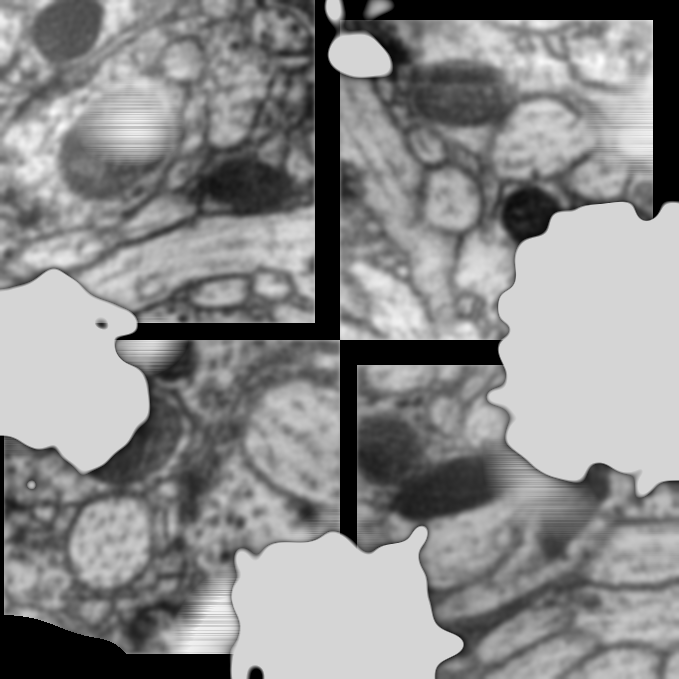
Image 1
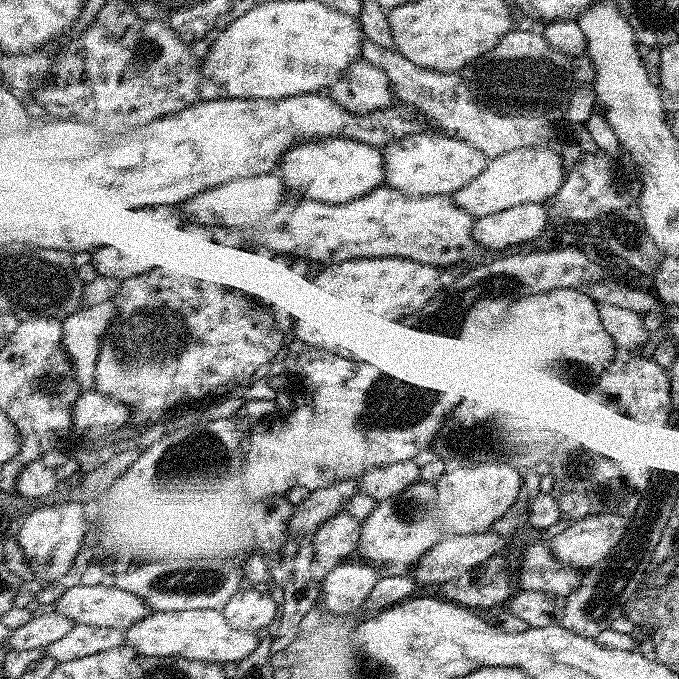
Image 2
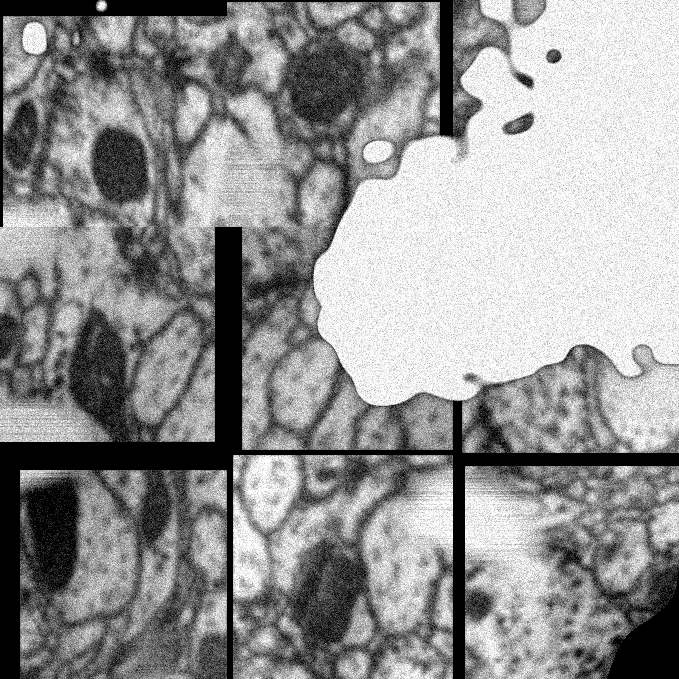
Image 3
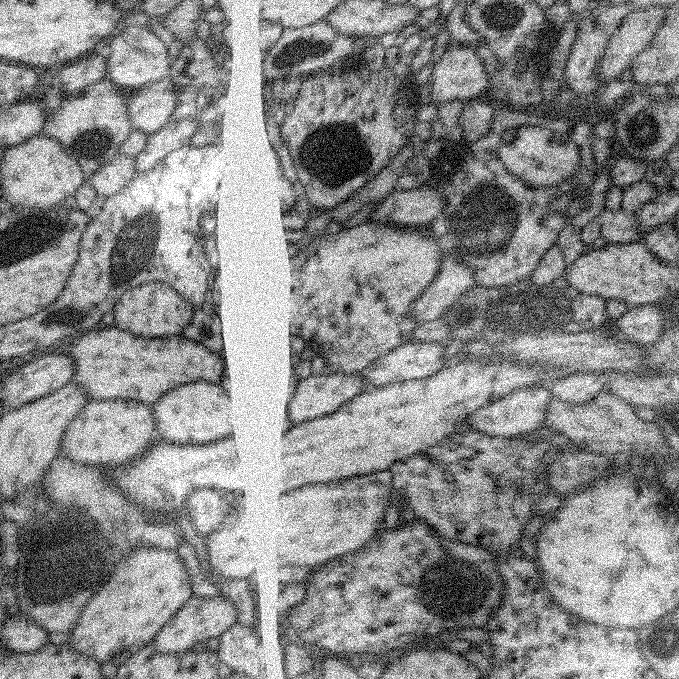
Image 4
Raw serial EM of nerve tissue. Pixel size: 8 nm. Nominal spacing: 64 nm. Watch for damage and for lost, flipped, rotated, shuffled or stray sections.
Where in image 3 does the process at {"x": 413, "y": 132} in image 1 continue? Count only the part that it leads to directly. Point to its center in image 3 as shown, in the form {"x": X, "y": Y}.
{"x": 354, "y": 665}

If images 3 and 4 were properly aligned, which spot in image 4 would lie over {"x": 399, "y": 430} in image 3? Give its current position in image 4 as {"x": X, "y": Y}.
{"x": 224, "y": 520}

